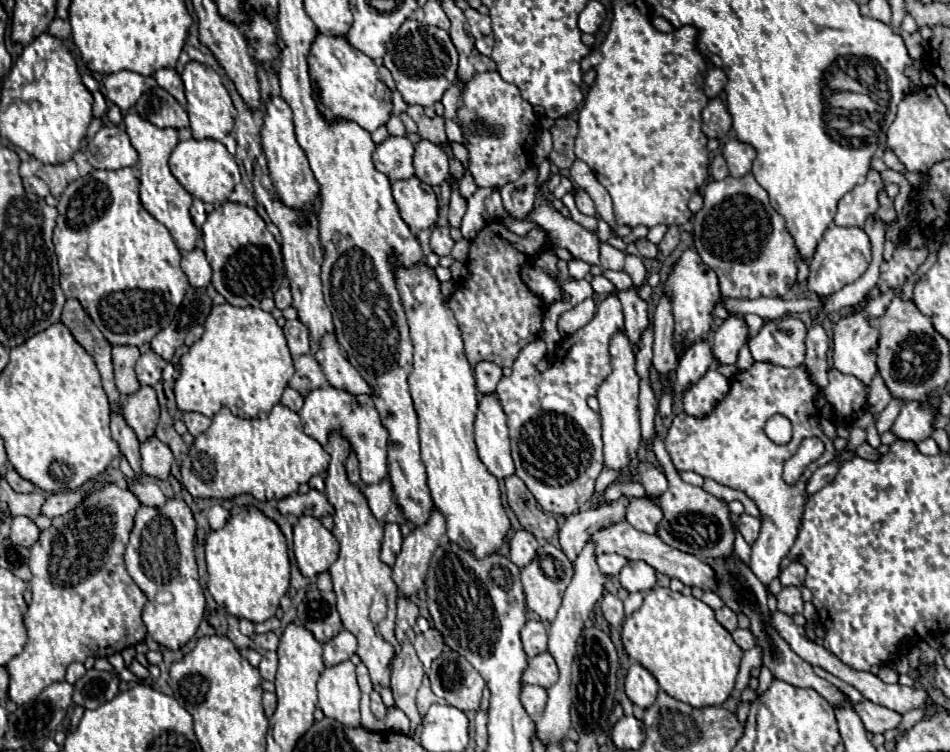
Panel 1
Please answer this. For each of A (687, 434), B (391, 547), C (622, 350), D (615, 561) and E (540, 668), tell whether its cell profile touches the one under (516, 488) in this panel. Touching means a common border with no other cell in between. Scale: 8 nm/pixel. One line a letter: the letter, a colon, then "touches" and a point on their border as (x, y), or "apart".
A: apart
B: apart
C: apart
D: apart
E: apart

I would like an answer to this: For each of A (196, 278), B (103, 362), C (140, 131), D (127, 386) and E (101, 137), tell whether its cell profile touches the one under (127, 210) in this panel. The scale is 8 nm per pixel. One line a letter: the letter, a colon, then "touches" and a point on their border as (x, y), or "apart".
A: touches (183, 271)
B: touches (91, 319)
C: touches (151, 213)
D: touches (125, 344)
E: touches (114, 169)

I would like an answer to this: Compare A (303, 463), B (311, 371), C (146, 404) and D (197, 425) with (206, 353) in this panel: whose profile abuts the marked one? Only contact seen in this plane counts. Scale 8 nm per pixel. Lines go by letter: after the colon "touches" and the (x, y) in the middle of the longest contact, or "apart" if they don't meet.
A: touches (244, 417)
B: touches (294, 370)
C: apart
D: touches (199, 413)

